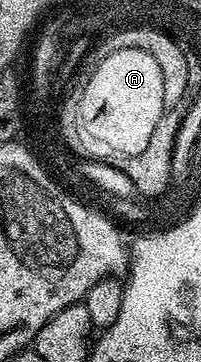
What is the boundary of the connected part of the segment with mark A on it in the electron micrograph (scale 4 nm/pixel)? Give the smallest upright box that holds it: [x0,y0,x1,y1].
[80,50,167,156]

